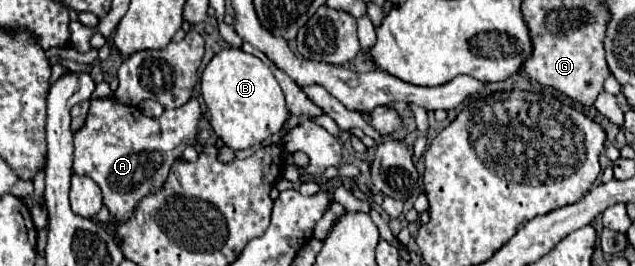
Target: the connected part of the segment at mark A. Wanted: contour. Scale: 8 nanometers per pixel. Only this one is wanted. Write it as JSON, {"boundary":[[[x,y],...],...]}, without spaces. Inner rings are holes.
{"boundary":[[[115,96],[93,98],[85,126],[73,134],[73,170],[93,178],[103,192],[103,204],[109,212],[119,220],[127,220],[137,200],[161,188],[173,160],[181,156],[187,144],[195,142],[199,120],[201,106],[195,98],[181,108],[165,110],[159,118],[149,118],[139,108],[121,104]]]}

